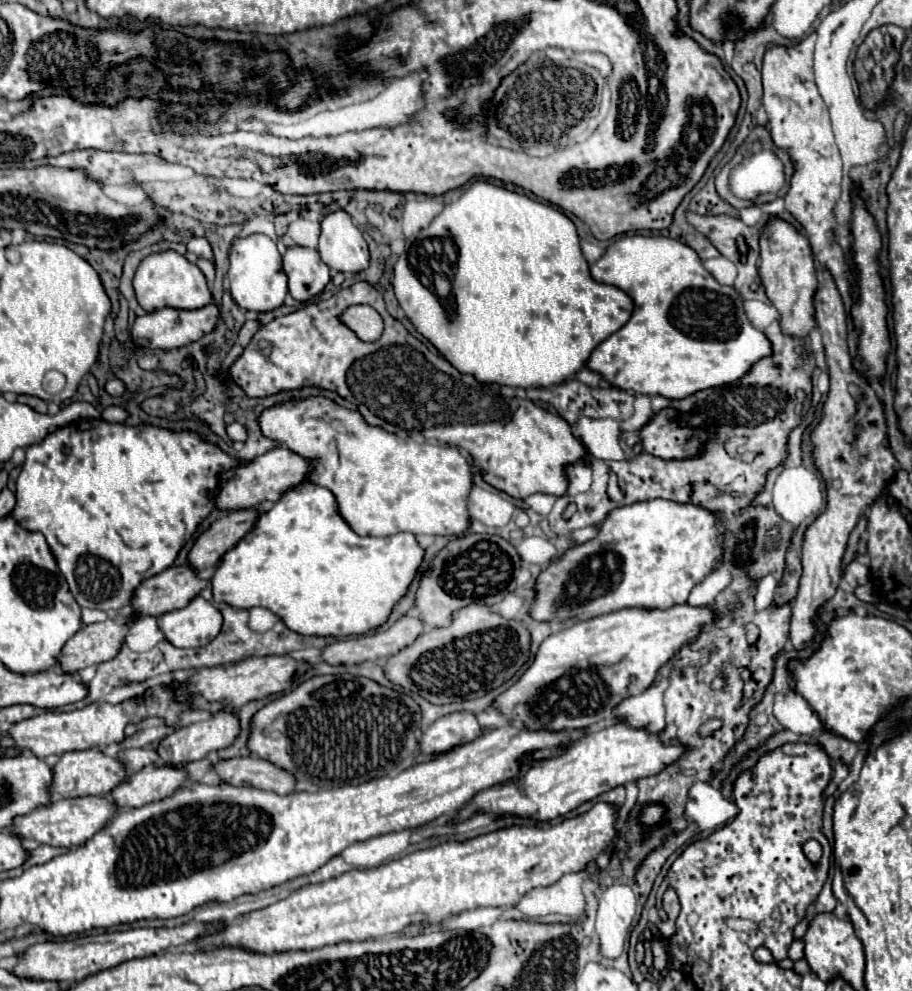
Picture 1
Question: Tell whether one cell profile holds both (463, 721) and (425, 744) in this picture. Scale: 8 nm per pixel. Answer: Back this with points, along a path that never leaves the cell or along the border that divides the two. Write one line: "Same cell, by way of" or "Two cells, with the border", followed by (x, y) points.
Same cell, by way of (463, 720), (433, 733)

